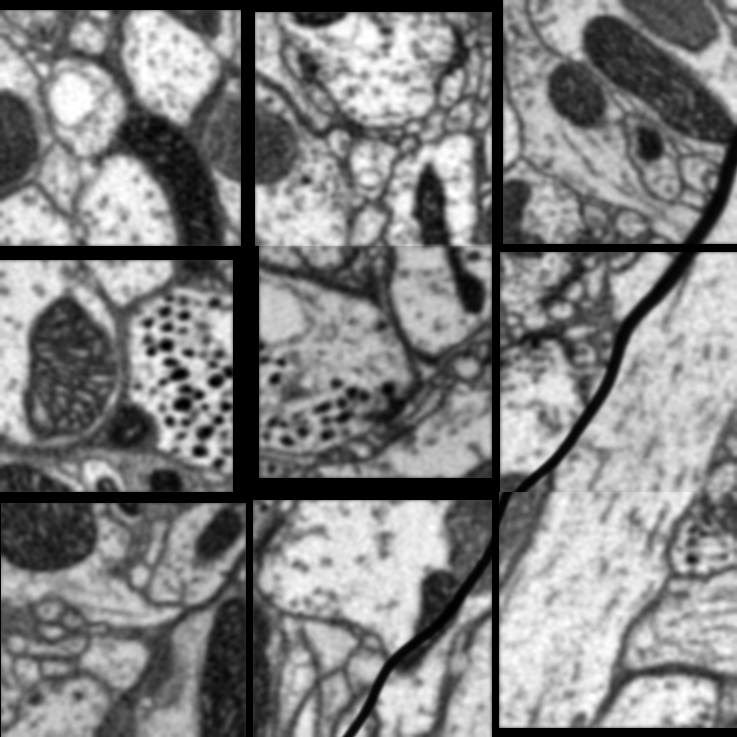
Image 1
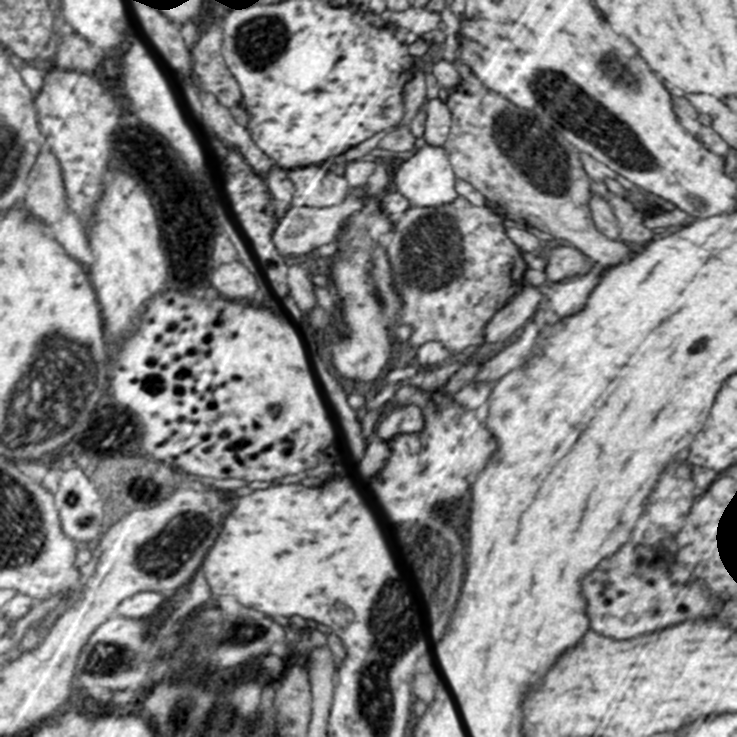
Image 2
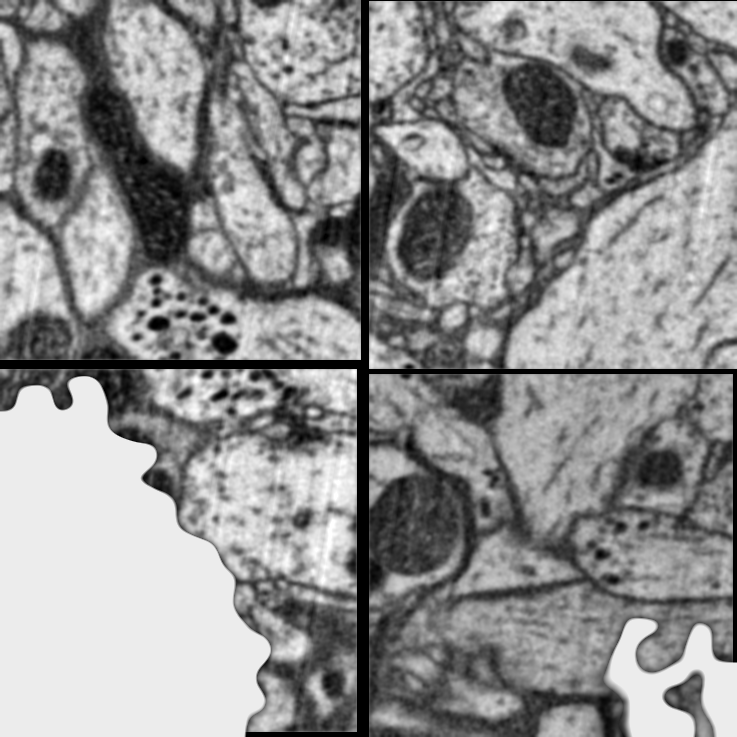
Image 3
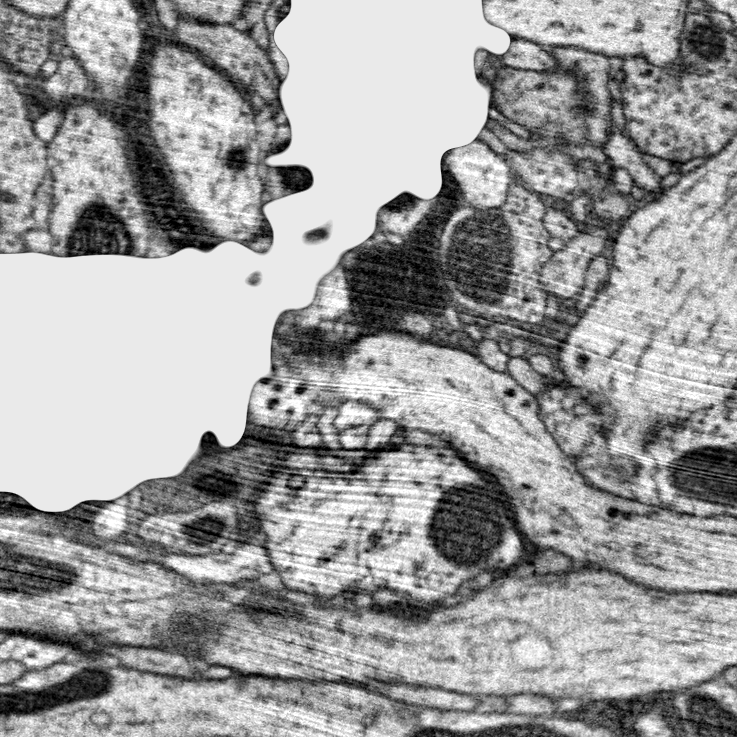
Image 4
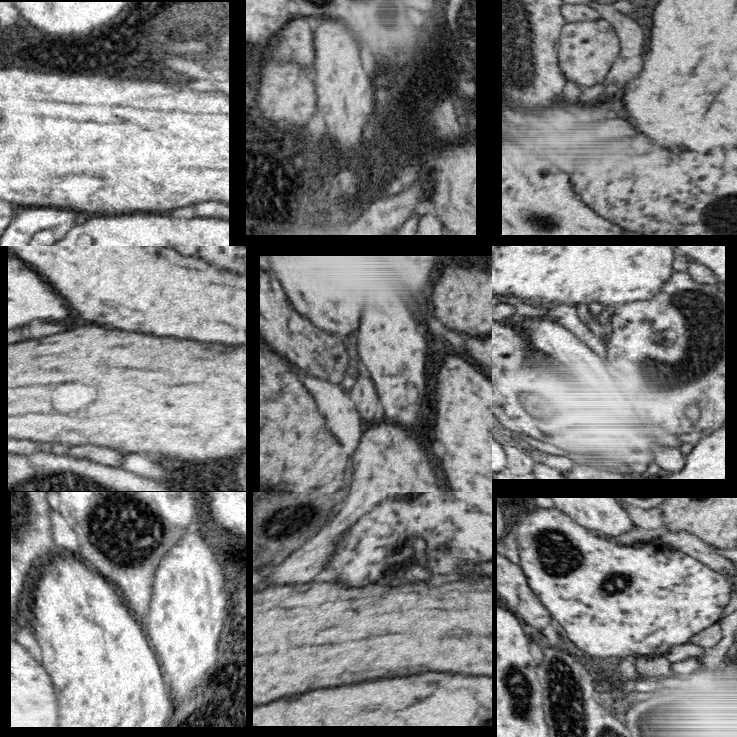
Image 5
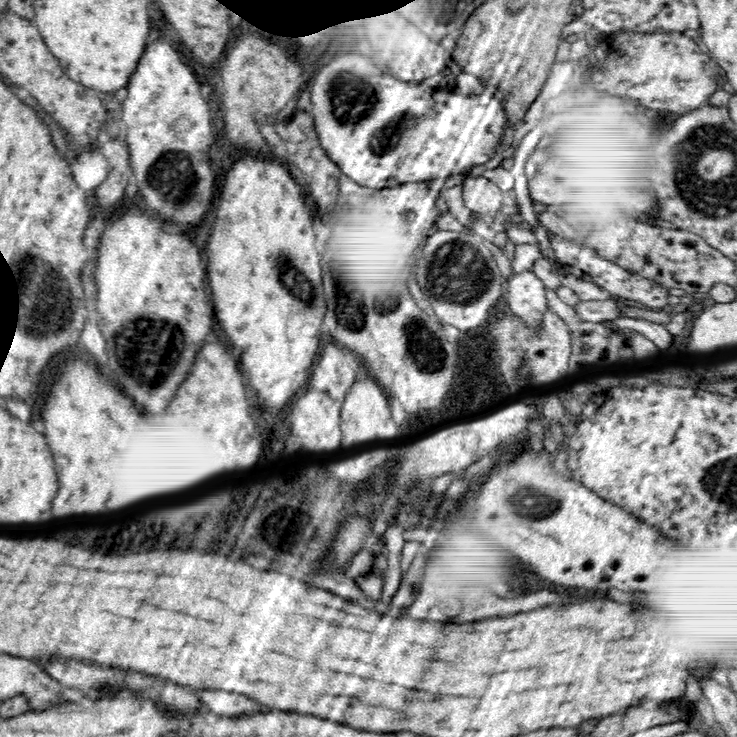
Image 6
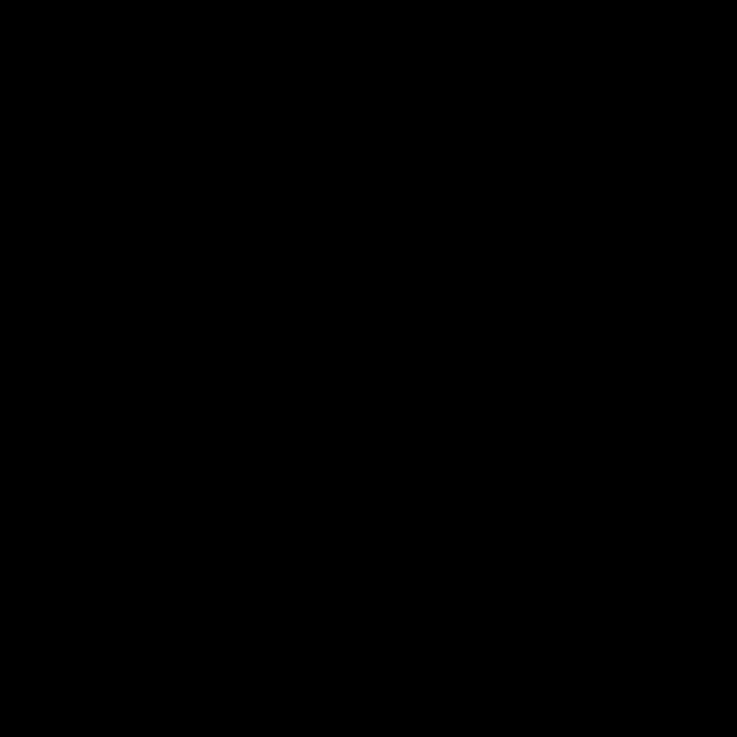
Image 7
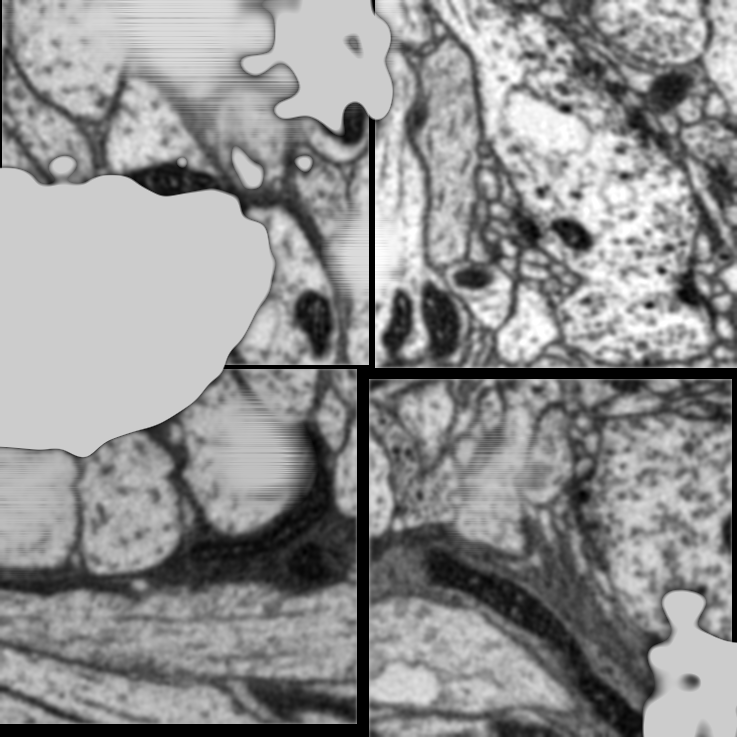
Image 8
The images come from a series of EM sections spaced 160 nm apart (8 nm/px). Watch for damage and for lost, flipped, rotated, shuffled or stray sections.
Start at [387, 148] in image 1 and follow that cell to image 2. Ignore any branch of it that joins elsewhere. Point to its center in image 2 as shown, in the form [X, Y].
[317, 188]

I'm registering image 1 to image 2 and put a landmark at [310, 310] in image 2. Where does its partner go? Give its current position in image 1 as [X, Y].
[386, 278]

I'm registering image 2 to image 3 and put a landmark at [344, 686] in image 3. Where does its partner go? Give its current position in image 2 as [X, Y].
[378, 728]

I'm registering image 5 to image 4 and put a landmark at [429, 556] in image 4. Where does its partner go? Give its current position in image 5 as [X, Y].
[478, 559]

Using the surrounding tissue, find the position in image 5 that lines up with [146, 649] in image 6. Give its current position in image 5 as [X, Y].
[158, 171]

